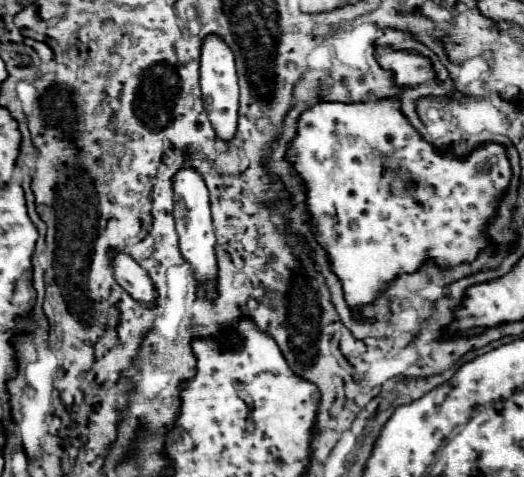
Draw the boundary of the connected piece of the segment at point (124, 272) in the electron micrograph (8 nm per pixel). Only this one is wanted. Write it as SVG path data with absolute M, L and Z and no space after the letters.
M117 253L113 259L113 271L115 271L115 279L117 283L139 303L151 307L155 303L157 297L157 289L151 281L151 277L147 275L147 271L129 255L125 253Z

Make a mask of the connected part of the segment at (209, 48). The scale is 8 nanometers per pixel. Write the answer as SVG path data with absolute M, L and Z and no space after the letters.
M209 35L201 47L201 91L205 111L221 143L229 143L237 133L237 111L239 111L239 85L235 73L233 51L223 43L221 37Z

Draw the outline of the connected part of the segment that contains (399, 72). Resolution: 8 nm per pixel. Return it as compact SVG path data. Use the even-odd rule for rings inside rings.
M379 47L377 61L381 63L383 69L395 73L397 85L419 85L419 83L427 83L435 77L429 59L425 59L423 55L417 55L417 53L391 51L387 47Z

